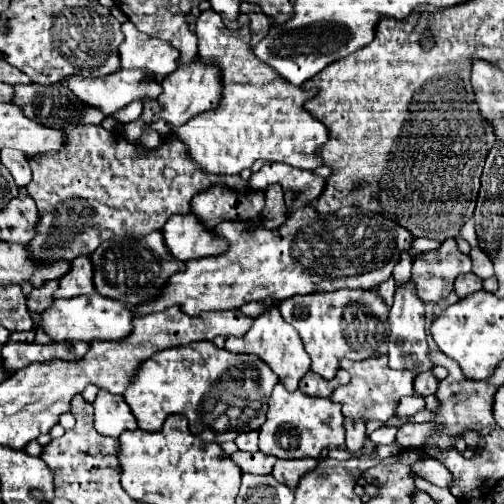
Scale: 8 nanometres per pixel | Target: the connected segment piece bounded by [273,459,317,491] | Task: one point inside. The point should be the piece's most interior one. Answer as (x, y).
(289, 472)

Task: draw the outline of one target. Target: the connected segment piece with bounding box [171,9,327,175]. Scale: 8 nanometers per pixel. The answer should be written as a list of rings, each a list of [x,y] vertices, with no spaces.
[[[213,9],[203,11],[197,21],[199,53],[197,61],[221,69],[221,101],[215,109],[195,115],[181,127],[171,131],[187,145],[193,161],[207,173],[235,175],[249,169],[257,159],[269,163],[287,163],[291,167],[315,169],[321,159],[315,155],[327,141],[327,127],[303,109],[307,95],[295,89],[269,65],[255,59],[249,33],[243,29],[239,39],[225,27],[219,13]]]

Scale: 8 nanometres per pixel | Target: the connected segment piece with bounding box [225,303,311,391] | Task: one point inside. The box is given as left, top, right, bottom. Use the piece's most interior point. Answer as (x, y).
(270, 338)

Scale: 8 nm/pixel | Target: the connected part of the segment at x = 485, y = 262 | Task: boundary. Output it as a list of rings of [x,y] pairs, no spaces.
[[[473,247],[471,253],[469,253],[469,257],[471,257],[471,261],[473,261],[473,273],[475,273],[477,277],[487,279],[487,277],[493,275],[493,263],[491,263],[491,259],[489,259],[479,247]]]

